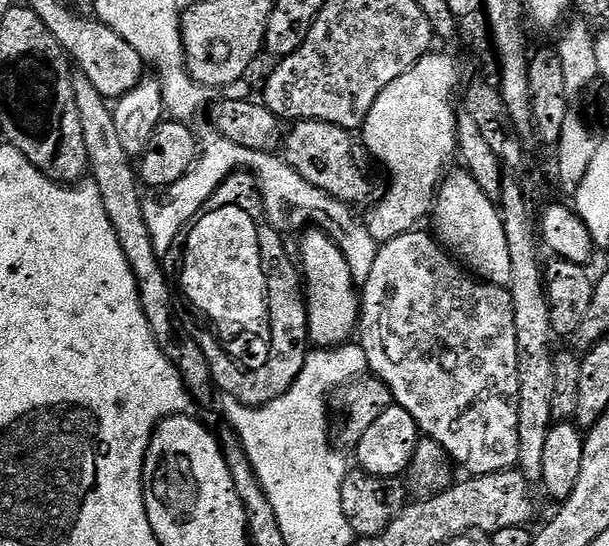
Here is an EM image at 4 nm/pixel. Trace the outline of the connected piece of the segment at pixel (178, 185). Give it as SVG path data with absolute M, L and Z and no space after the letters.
M208 130L201 136L201 147L197 152L197 159L191 169L182 176L173 186L162 189L152 198L144 199L143 213L149 228L149 234L156 246L174 245L177 234L191 219L209 202L209 198L221 186L227 176L237 171L249 170L259 184L259 196L263 200L263 209L267 215L268 224L275 227L280 234L295 232L299 234L308 226L314 226L318 231L324 232L341 250L345 262L349 262L351 276L356 285L362 286L373 271L373 262L379 253L380 241L369 234L366 223L361 219L360 213L353 210L352 205L341 202L325 190L317 190L313 182L305 182L293 166L283 159L282 155L257 150L245 150L245 146L237 146L237 142L229 142L222 134Z

